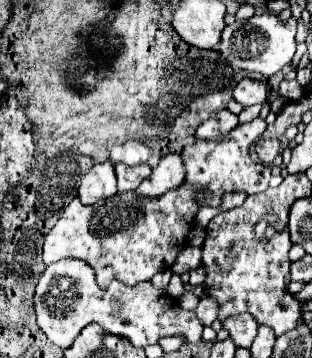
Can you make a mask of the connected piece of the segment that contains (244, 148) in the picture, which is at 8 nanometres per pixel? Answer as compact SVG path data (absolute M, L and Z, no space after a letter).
M254 118L248 124L240 124L226 138L196 142L182 150L182 160L186 164L186 184L198 186L200 192L206 188L206 192L202 192L202 206L218 206L226 192L258 194L268 188L270 168L252 162L248 156L250 144L254 144L254 140L262 136L264 130L266 122L262 118Z

